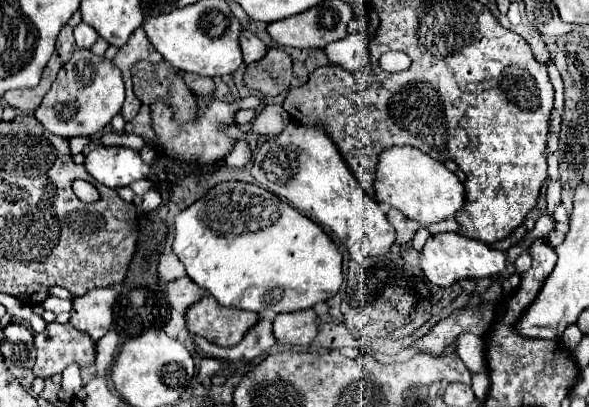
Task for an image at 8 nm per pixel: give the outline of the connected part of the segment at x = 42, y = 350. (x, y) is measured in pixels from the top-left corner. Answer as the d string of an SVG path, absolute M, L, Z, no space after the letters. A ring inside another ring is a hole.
M49 323L45 333L35 335L35 347L37 361L33 375L41 379L61 373L69 363L77 363L81 367L91 365L97 353L95 343L71 323Z

